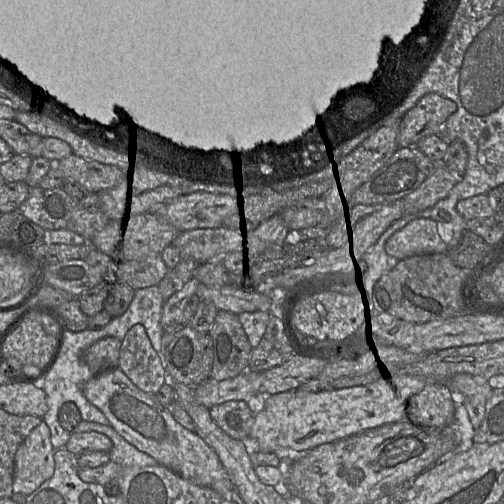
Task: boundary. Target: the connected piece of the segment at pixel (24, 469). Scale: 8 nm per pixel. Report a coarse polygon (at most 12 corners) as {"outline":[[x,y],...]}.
{"outline":[[42,421],[14,458],[13,492],[26,496],[55,469]]}

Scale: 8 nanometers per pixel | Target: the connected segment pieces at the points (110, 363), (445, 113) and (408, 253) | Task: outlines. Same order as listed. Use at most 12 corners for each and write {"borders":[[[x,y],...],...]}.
{"borders":[[[103,338],[83,352],[94,375],[118,367],[121,342]],[[423,96],[403,117],[398,147],[439,134],[456,104]],[[410,221],[387,240],[398,260],[448,251],[437,223]]]}

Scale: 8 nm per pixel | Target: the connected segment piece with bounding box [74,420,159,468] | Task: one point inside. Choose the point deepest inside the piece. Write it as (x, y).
(123, 453)

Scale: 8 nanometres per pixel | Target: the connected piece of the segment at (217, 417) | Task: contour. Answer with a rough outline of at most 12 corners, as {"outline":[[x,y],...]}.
{"outline":[[228,401],[209,409],[231,438],[245,440],[253,424],[247,402]]}

